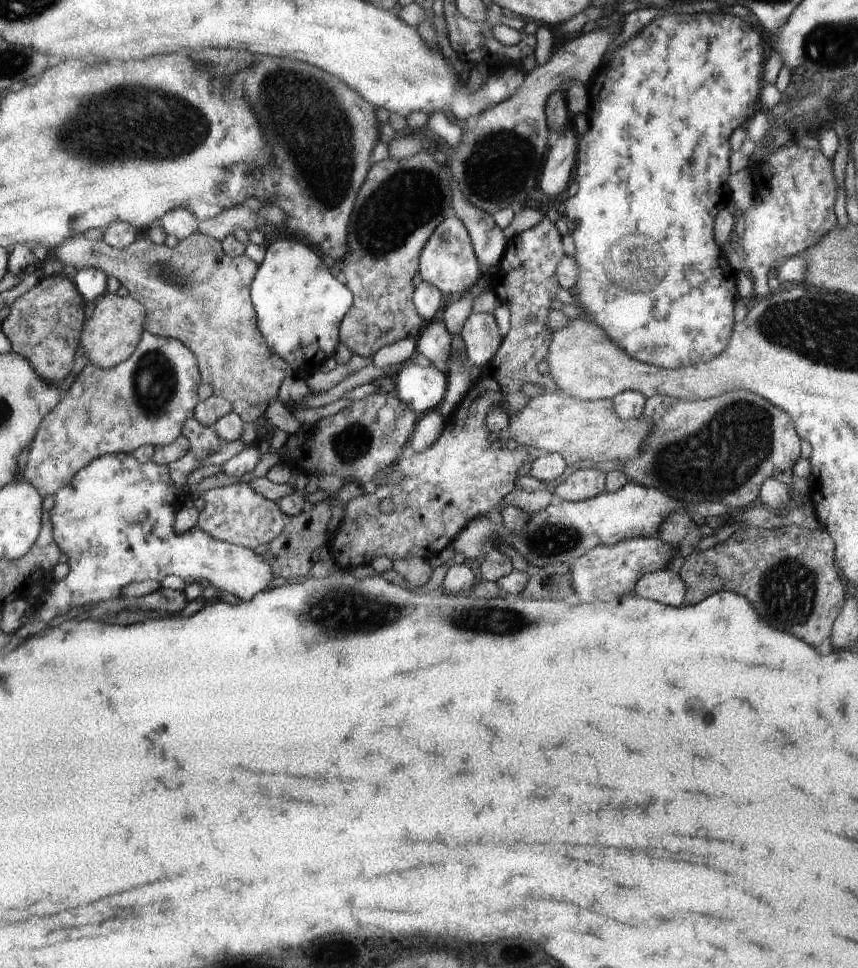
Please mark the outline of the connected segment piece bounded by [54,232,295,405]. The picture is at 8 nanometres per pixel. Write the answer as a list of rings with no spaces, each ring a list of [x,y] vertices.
[[[197,232],[190,238],[179,241],[174,248],[165,243],[155,244],[146,237],[136,239],[124,250],[118,250],[108,246],[103,240],[89,240],[83,235],[77,235],[57,247],[54,256],[63,266],[74,266],[78,271],[82,268],[96,267],[108,276],[118,278],[118,282],[126,287],[129,295],[138,300],[146,310],[144,331],[182,342],[197,358],[201,384],[211,384],[213,394],[228,402],[245,400],[252,405],[260,405],[264,401],[278,401],[280,384],[285,378],[295,375],[292,366],[268,348],[256,324],[257,318],[249,290],[259,265],[245,254],[237,257],[228,256],[222,250],[221,242],[210,236]]]

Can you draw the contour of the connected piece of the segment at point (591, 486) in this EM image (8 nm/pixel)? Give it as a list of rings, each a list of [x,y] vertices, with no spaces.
[[[599,467],[578,469],[552,493],[556,501],[584,501],[605,492],[606,475]]]

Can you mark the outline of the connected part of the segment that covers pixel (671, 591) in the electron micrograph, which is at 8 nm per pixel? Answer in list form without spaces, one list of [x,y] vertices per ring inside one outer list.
[[[670,567],[646,573],[635,584],[634,594],[648,600],[678,607],[684,605],[685,584]]]

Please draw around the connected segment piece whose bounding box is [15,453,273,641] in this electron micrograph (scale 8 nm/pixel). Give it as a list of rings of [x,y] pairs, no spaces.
[[[124,453],[95,458],[75,473],[70,484],[62,486],[54,494],[54,506],[49,511],[54,542],[62,552],[68,554],[69,573],[62,580],[47,583],[38,598],[32,619],[22,625],[22,628],[15,632],[15,636],[20,641],[28,639],[42,632],[44,628],[47,629],[49,622],[72,608],[116,598],[120,596],[119,590],[128,584],[143,580],[158,580],[160,583],[163,577],[168,575],[184,580],[194,578],[197,582],[209,583],[219,594],[230,592],[244,602],[252,600],[262,590],[271,589],[270,582],[273,576],[265,556],[240,545],[216,540],[198,526],[183,534],[176,533],[173,526],[179,508],[176,505],[176,489],[167,465],[159,465],[154,461],[141,463],[134,456]]]

